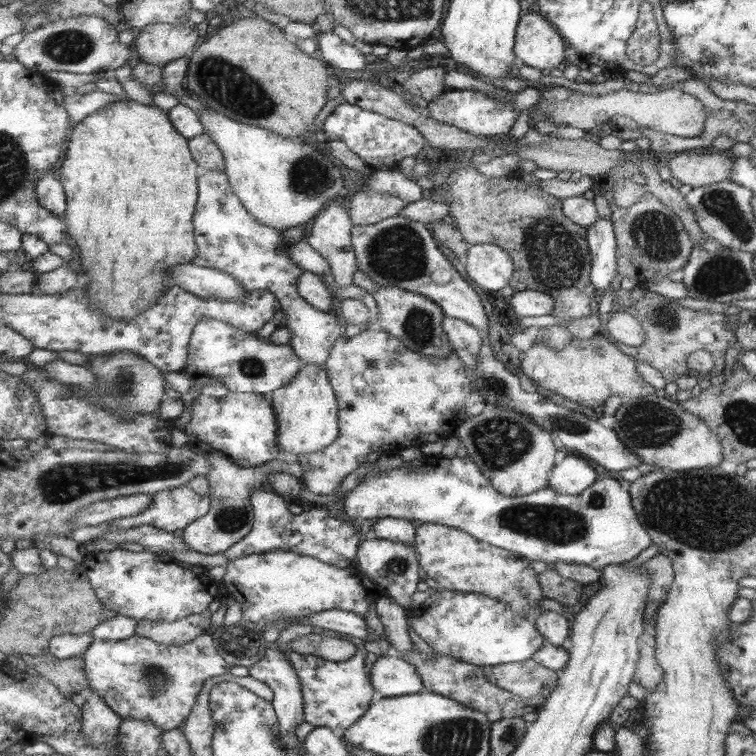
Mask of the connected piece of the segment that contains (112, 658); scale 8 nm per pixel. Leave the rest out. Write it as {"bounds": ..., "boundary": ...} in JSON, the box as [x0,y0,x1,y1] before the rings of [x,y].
{"bounds":[85,632,231,731],"boundary":[[[212,632],[197,636],[183,645],[167,646],[139,634],[125,640],[95,639],[89,650],[85,652],[85,671],[89,677],[89,687],[103,697],[103,701],[124,719],[149,719],[163,727],[166,731],[179,729],[187,720],[193,707],[197,704],[197,696],[203,688],[204,680],[215,678],[231,672],[231,667],[224,655],[220,653]]]}

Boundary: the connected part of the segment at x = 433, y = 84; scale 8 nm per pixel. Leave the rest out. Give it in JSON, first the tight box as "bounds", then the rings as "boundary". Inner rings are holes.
{"bounds":[404,66,452,103],"boundary":[[[439,66],[413,71],[404,82],[407,95],[413,99],[422,97],[430,103],[433,98],[452,89],[445,81],[446,73],[447,70]]]}

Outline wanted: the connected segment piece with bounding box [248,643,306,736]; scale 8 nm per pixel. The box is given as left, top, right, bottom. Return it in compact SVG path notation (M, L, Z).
M276 643L265 652L265 656L263 656L257 664L253 664L253 666L248 669L248 674L253 676L253 678L257 678L257 680L261 680L261 682L267 683L273 688L275 700L272 703L280 719L280 736L297 732L297 728L306 721L303 686L301 684L301 678L299 678L299 674L297 674L297 670L291 666L289 658L277 648Z

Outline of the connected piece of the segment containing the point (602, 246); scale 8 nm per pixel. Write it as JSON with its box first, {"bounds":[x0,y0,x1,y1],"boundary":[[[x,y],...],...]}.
{"bounds":[587,218,618,292],"boundary":[[[597,218],[597,222],[593,226],[587,226],[587,229],[589,229],[589,232],[587,232],[587,242],[589,243],[592,255],[592,273],[590,274],[590,280],[597,289],[607,292],[618,272],[616,230],[614,229],[613,221],[611,219],[605,220],[605,218]]]}

